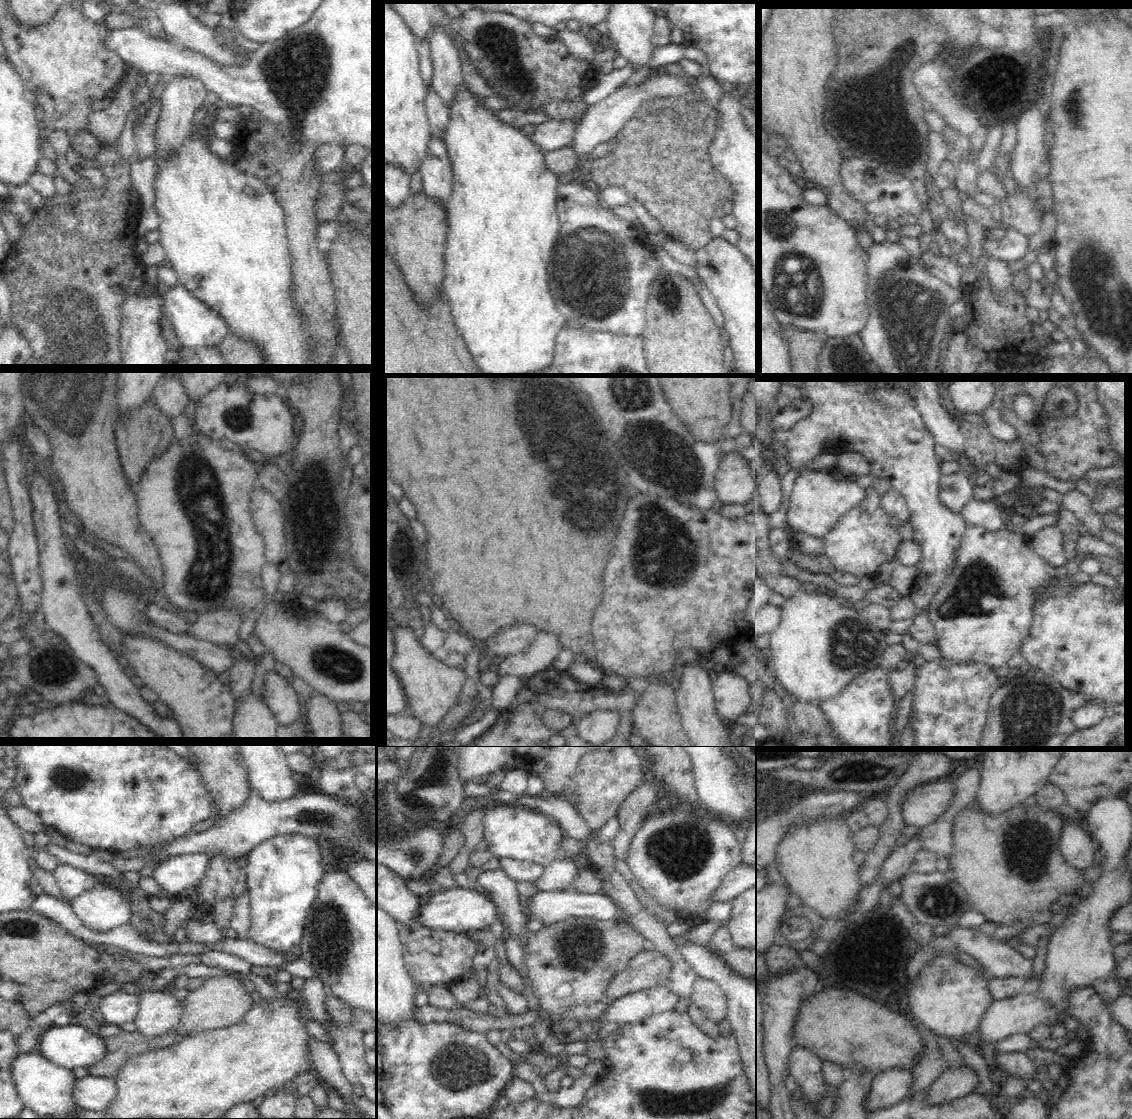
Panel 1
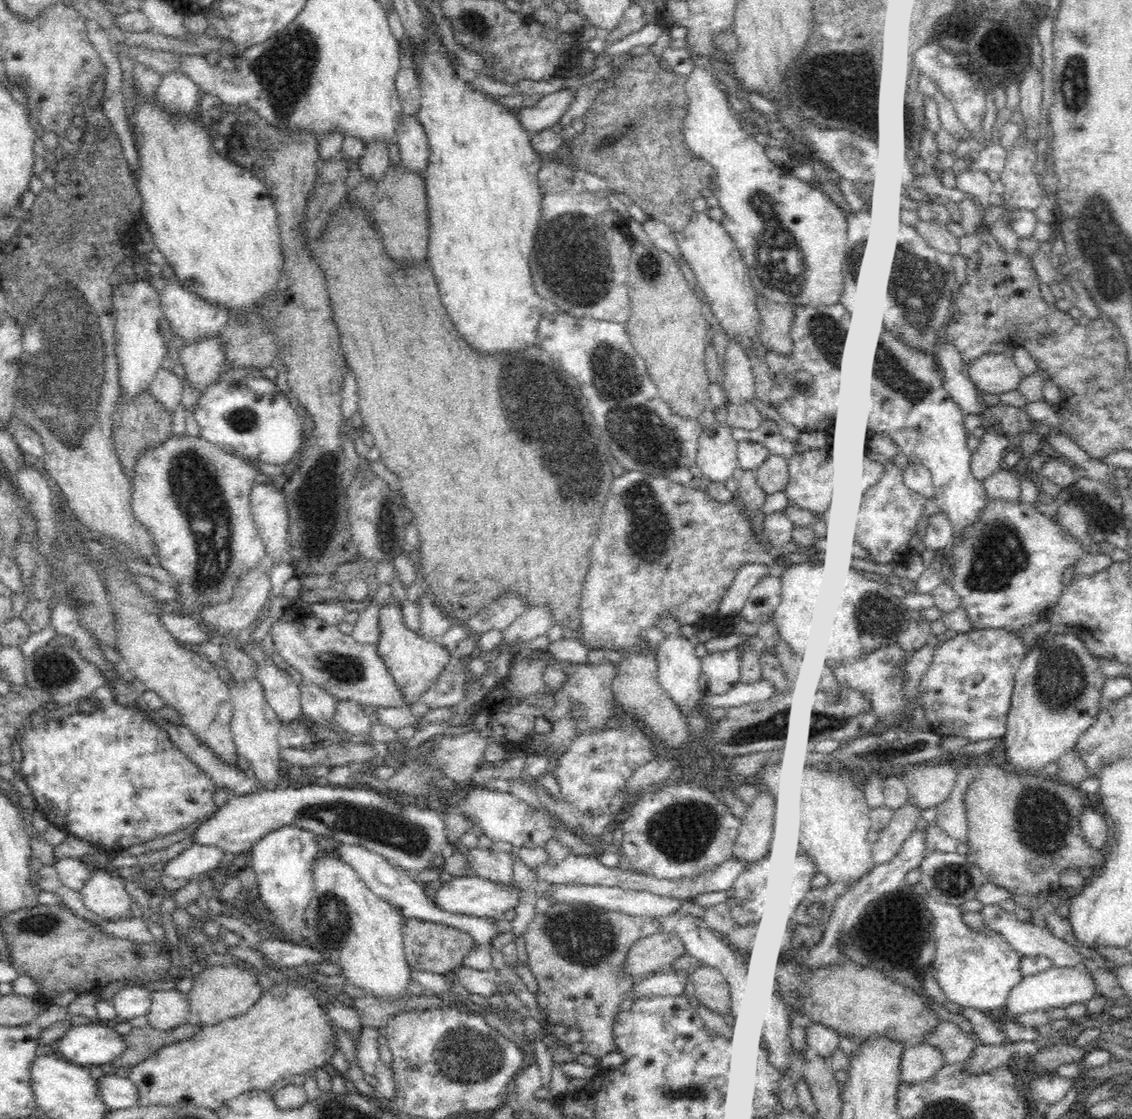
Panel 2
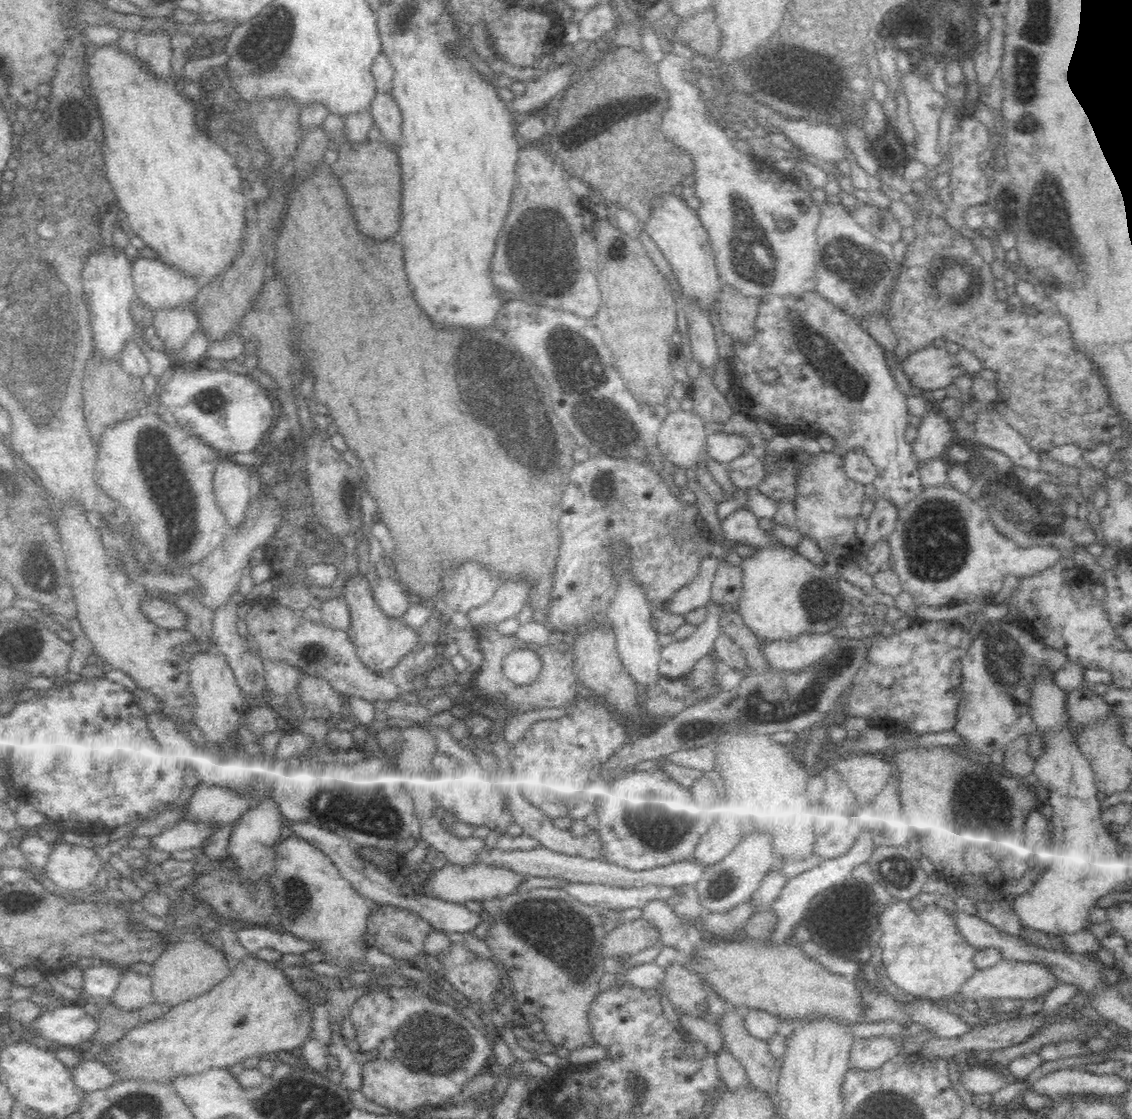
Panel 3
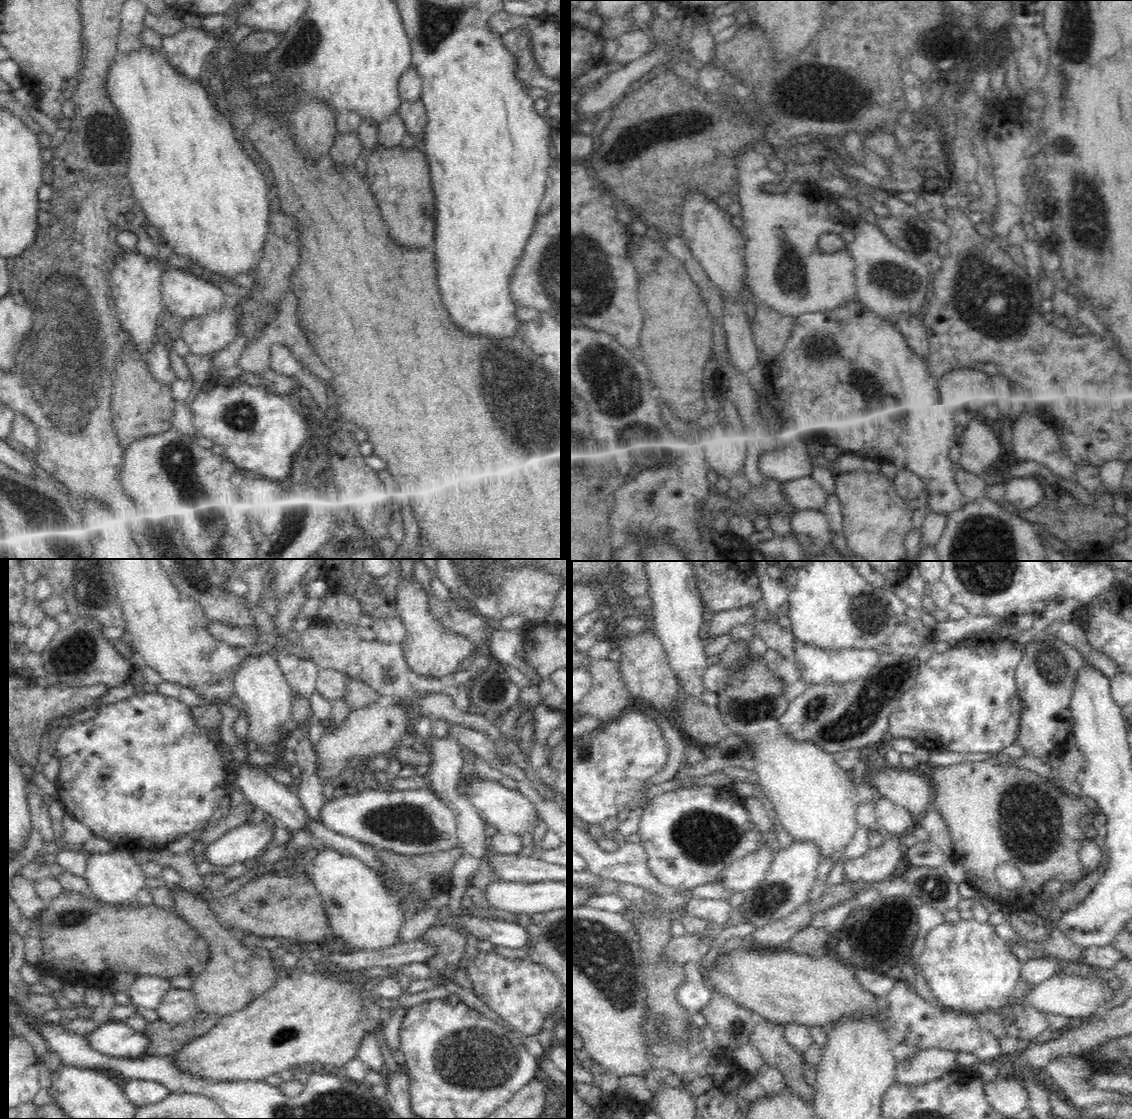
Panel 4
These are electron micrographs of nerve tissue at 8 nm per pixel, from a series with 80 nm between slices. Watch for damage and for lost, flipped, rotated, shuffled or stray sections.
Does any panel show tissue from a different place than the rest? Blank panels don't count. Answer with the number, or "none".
none

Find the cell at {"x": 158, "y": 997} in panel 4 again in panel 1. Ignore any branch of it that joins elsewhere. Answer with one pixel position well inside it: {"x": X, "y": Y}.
{"x": 118, "y": 1009}

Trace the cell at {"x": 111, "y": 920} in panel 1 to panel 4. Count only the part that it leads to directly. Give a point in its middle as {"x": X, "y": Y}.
{"x": 115, "y": 878}

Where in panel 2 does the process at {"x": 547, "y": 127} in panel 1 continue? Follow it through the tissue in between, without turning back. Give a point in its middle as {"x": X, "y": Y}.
{"x": 544, "y": 114}

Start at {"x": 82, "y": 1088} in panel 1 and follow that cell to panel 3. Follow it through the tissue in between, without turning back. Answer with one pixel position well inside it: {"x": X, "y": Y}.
{"x": 89, "y": 1076}

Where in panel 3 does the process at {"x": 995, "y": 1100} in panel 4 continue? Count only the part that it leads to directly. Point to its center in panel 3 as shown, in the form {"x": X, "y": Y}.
{"x": 978, "y": 1080}

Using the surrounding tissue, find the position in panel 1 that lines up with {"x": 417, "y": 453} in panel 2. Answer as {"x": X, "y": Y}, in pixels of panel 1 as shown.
{"x": 427, "y": 464}

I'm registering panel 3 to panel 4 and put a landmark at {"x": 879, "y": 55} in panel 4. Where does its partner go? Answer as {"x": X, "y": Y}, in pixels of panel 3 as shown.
{"x": 840, "y": 34}

